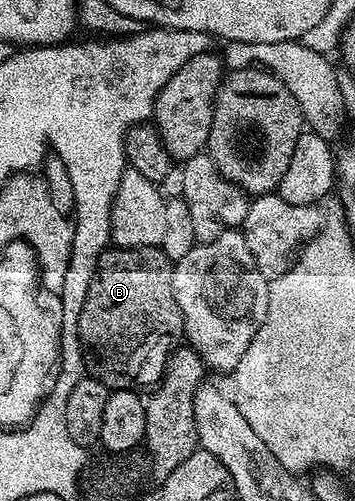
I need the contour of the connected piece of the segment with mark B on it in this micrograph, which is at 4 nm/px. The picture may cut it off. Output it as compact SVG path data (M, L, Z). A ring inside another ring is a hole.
M108 246L101 254L95 266L89 289L85 293L85 301L79 318L79 348L83 351L83 361L90 378L100 379L111 391L134 391L136 389L154 388L167 370L167 359L171 356L173 348L184 338L183 318L181 309L177 305L177 297L173 297L173 262L160 246L157 247L117 247Z

